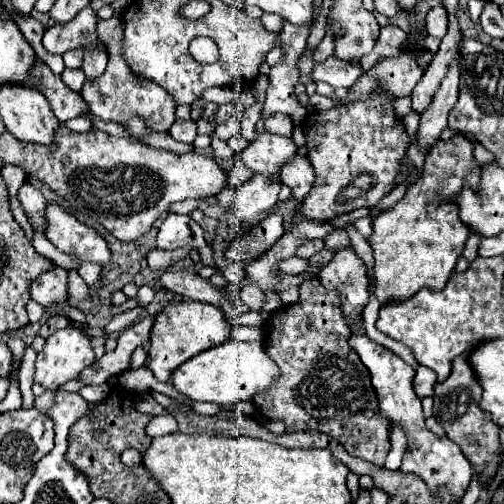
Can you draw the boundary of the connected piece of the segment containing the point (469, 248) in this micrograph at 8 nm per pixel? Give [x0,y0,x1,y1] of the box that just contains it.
[464,234,484,262]

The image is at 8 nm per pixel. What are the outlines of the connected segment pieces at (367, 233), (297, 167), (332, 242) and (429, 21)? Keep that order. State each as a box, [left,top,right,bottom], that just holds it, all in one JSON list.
[[354,216,372,242],[282,154,314,204],[326,228,350,250],[424,4,448,38]]

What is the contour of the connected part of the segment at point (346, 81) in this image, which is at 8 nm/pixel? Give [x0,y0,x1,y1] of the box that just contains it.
[312,56,362,88]

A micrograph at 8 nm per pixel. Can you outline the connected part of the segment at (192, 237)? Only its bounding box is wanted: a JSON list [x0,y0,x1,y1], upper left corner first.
[156,213,220,274]

